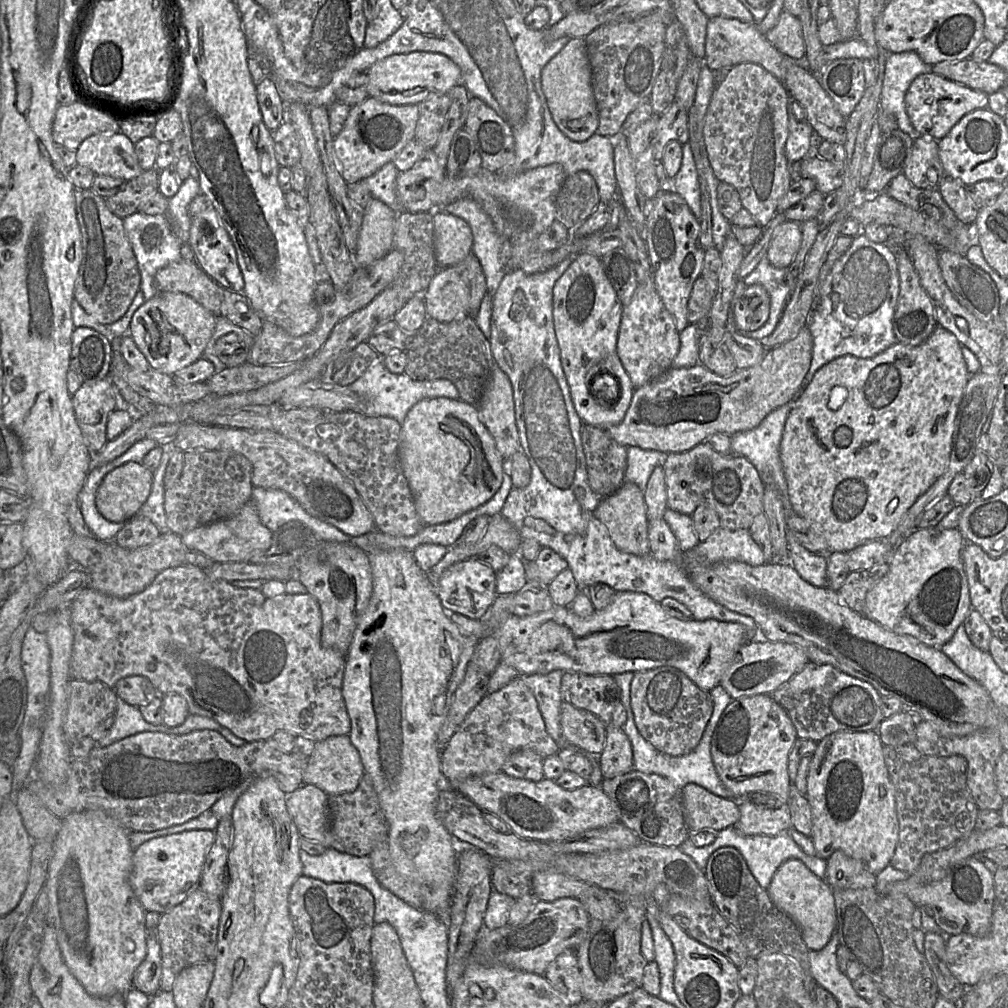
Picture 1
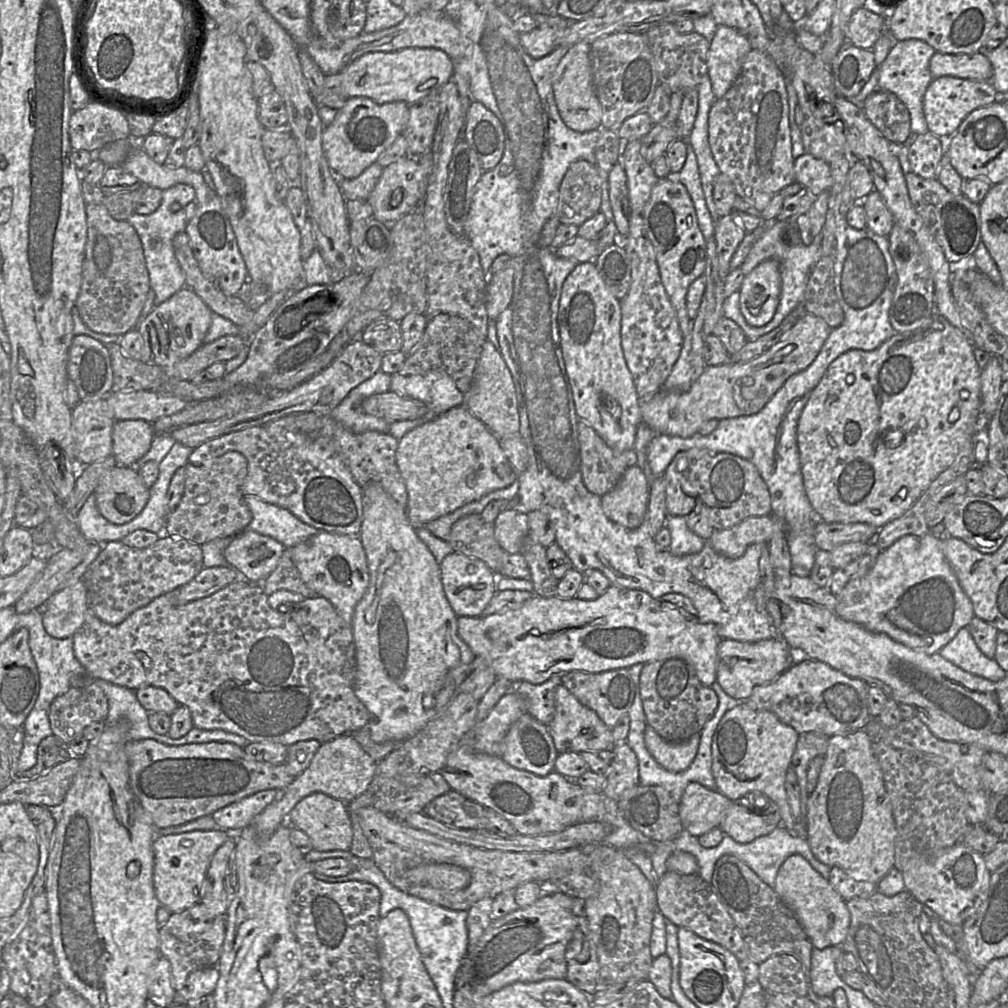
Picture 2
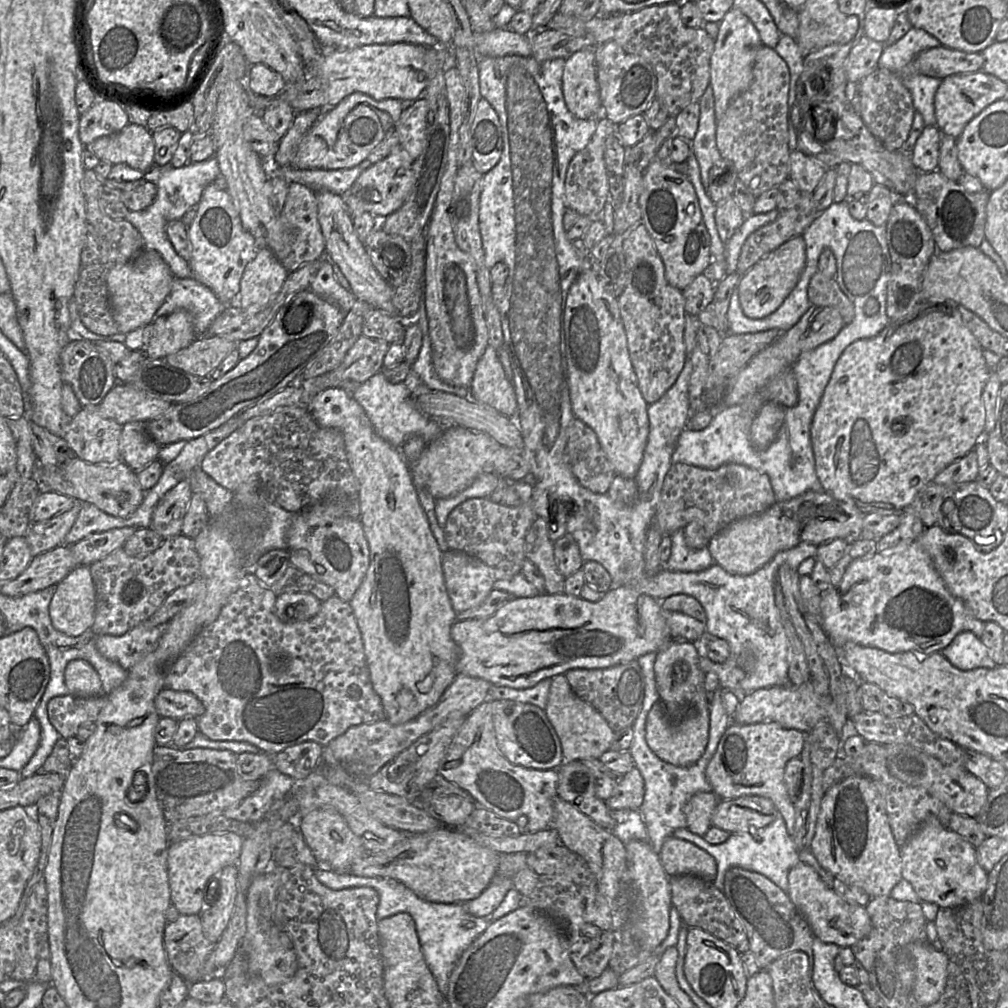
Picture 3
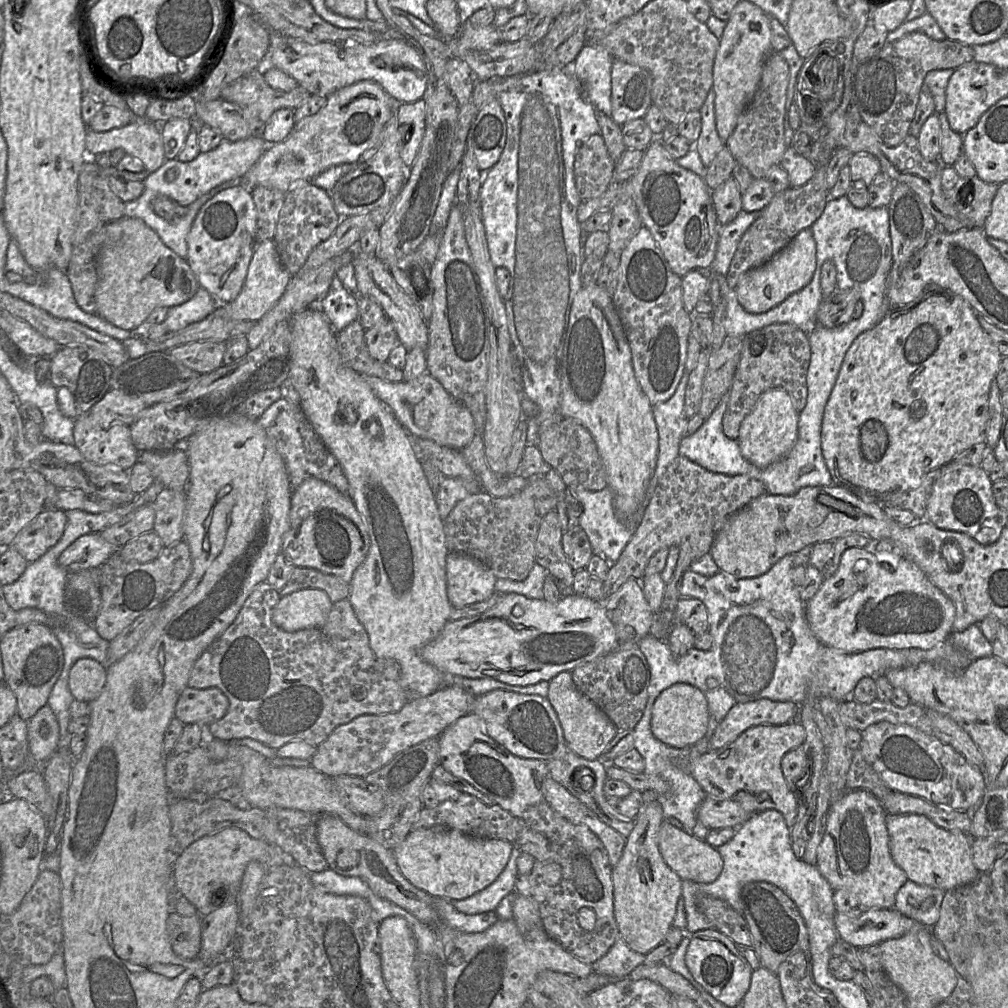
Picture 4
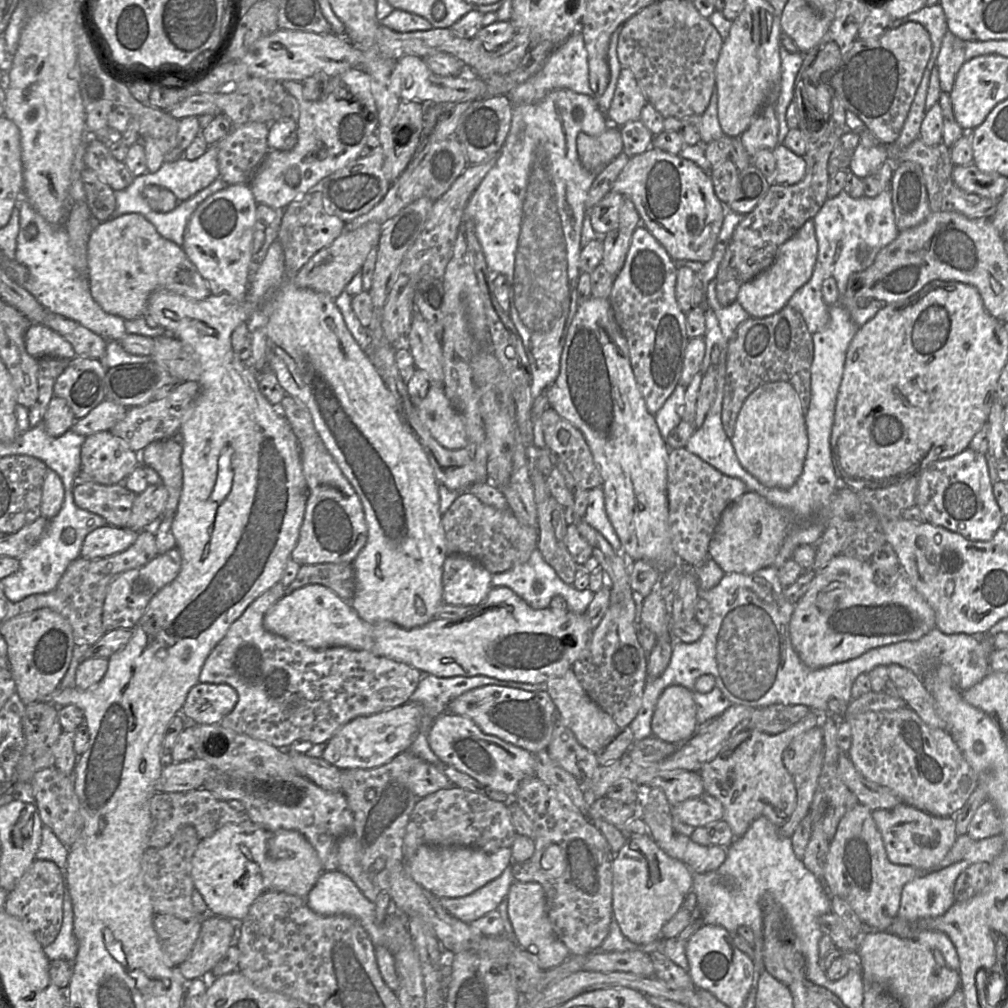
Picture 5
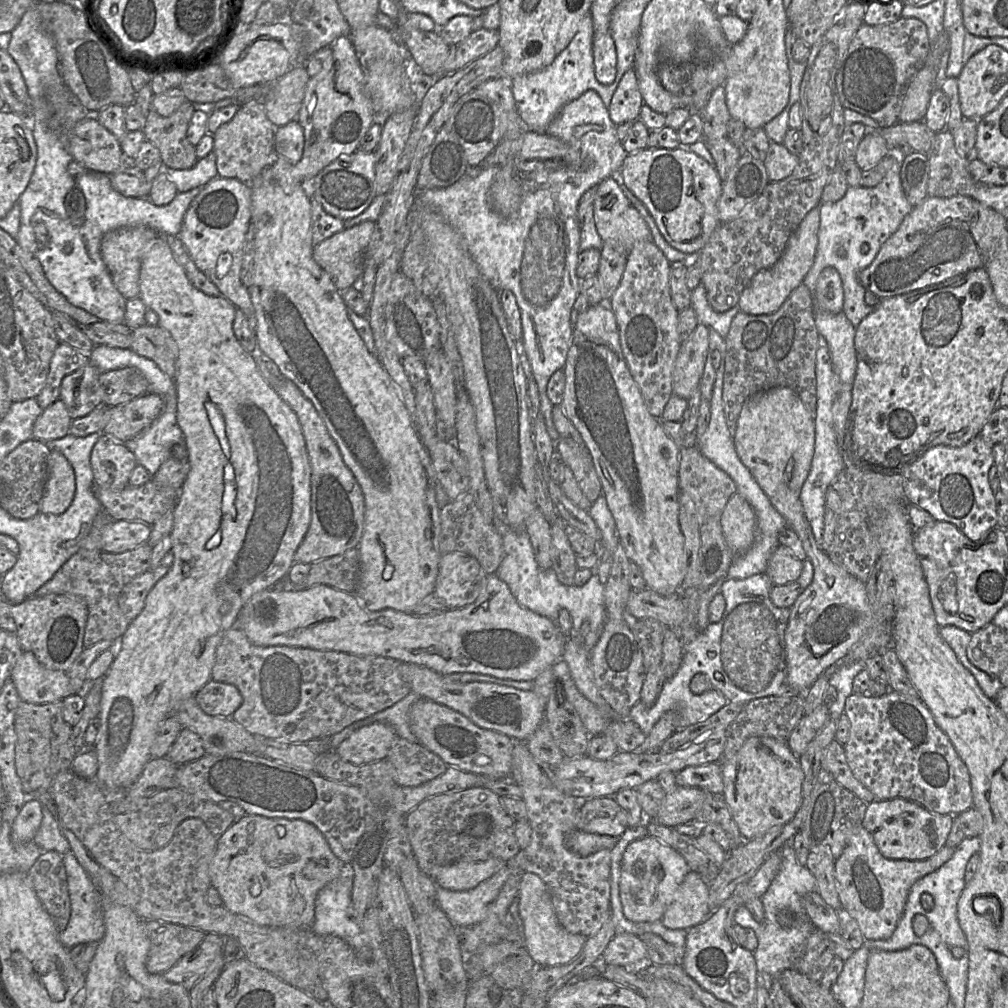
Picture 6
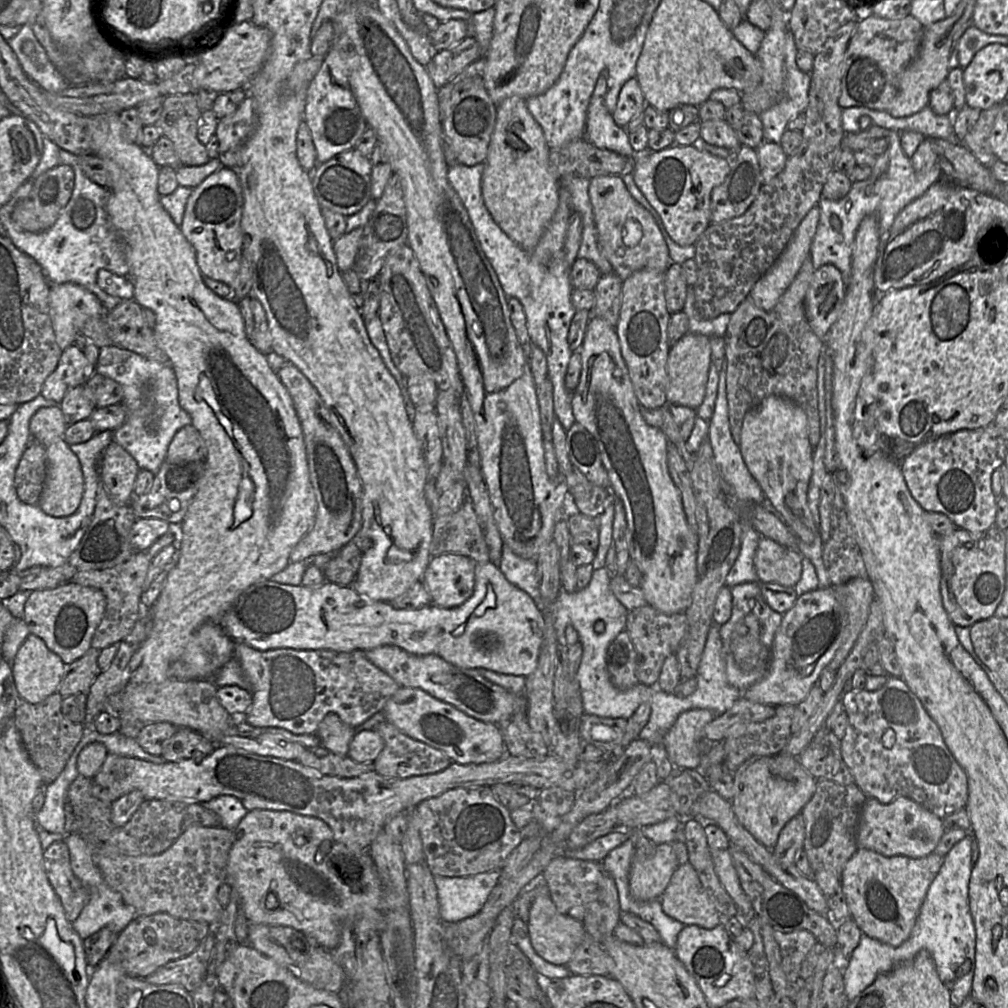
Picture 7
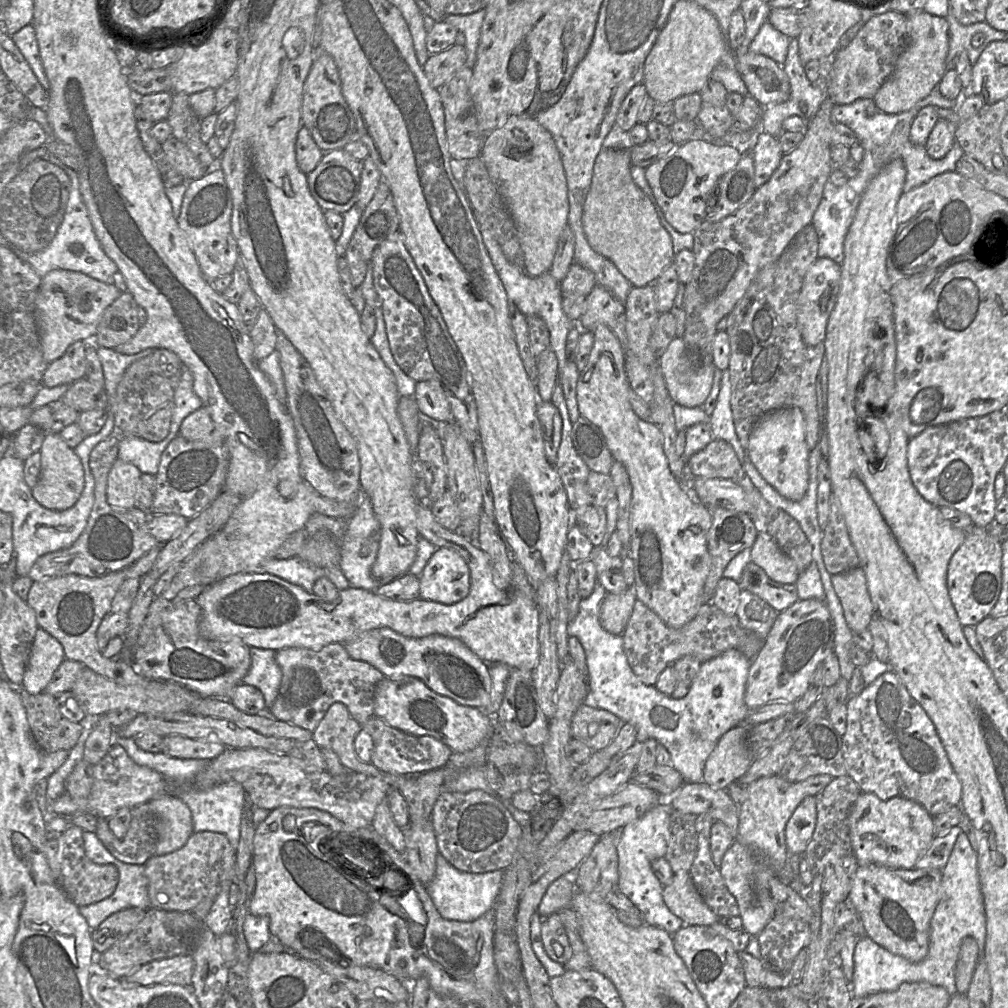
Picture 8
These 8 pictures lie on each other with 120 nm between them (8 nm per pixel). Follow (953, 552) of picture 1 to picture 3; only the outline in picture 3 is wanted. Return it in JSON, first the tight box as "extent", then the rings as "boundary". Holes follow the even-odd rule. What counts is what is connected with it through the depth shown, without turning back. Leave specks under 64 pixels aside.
{"extent":[820,540,984,655],"boundary":[[[917,540],[902,551],[877,551],[869,558],[852,560],[839,584],[822,591],[820,609],[821,626],[837,649],[852,642],[888,652],[913,651],[919,655],[929,655],[941,652],[964,630],[973,632],[978,638],[984,630],[984,622],[948,591],[929,554]]]}

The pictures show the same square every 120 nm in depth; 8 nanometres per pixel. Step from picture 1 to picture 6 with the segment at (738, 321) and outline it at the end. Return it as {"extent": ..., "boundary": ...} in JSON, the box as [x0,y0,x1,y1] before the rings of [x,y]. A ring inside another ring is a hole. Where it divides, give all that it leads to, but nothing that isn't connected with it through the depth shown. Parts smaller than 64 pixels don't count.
{"extent":[738,206,820,315],"boundary":[[[819,206],[812,209],[790,236],[782,256],[771,268],[758,272],[743,290],[738,307],[740,311],[751,315],[766,315],[777,311],[790,293],[803,283],[812,267],[818,245],[820,225]]]}

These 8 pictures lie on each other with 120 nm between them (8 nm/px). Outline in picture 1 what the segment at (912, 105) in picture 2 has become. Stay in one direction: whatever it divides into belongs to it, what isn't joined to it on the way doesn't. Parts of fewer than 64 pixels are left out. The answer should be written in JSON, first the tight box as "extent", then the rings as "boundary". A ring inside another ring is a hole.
{"extent":[880,51,931,139],"boundary":[[[913,51],[888,54],[880,96],[880,107],[895,116],[898,128],[914,139],[920,137],[912,126],[905,109],[905,94],[920,74],[931,72],[931,67]]]}

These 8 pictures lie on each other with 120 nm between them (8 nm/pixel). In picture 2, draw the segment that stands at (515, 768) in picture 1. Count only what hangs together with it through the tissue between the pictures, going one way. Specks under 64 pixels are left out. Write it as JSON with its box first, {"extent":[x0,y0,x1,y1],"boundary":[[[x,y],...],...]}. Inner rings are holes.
{"extent":[501,713,558,777],"boundary":[[[529,713],[509,728],[501,758],[510,766],[544,777],[554,770],[558,752],[548,727]]]}

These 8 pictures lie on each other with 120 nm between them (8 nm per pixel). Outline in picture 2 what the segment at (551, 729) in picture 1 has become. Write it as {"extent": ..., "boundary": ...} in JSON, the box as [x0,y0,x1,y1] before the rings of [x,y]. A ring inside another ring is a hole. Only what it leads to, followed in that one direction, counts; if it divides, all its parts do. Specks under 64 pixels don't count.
{"extent":[510,675,561,726],"boundary":[[[553,675],[540,684],[526,681],[512,682],[510,690],[525,698],[528,713],[548,726],[555,713],[555,690],[561,683],[560,675]]]}

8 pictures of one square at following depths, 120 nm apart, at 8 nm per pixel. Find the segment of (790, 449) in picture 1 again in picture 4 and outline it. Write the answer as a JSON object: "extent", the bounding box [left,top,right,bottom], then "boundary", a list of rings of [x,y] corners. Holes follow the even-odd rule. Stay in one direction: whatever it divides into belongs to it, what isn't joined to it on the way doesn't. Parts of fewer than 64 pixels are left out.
{"extent":[821,285,1003,505],"boundary":[[[937,285],[929,287],[930,289],[927,289],[917,300],[905,307],[888,305],[887,314],[873,328],[856,337],[844,356],[835,385],[824,409],[821,425],[821,449],[833,485],[842,487],[865,501],[884,505],[897,491],[905,491],[917,486],[933,469],[950,463],[964,450],[985,441],[990,388],[1003,357],[990,336],[981,327],[977,313],[966,300]]]}

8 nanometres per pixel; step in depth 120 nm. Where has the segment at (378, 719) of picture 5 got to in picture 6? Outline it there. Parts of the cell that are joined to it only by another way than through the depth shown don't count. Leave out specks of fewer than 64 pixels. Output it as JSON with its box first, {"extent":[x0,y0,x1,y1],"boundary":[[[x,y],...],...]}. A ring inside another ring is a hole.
{"extent":[334,722,397,765],"boundary":[[[376,722],[356,729],[334,751],[347,762],[364,765],[385,759],[397,737],[390,725]]]}

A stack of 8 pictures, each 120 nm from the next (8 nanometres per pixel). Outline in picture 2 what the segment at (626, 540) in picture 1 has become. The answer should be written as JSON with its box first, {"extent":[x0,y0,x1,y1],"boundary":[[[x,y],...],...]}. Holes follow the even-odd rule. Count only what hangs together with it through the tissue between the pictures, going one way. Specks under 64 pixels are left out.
{"extent":[601,467,650,529],"boundary":[[[629,467],[618,484],[601,497],[605,516],[628,529],[638,528],[648,508],[650,482],[647,469]]]}

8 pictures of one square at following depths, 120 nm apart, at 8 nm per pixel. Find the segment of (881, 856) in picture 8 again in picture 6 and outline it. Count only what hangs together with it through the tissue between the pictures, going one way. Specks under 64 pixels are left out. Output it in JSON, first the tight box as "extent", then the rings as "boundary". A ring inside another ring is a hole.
{"extent":[862,798,953,860],"boundary":[[[894,798],[869,803],[862,826],[871,834],[885,858],[924,860],[935,855],[946,844],[953,820],[952,815],[935,814],[915,802]]]}

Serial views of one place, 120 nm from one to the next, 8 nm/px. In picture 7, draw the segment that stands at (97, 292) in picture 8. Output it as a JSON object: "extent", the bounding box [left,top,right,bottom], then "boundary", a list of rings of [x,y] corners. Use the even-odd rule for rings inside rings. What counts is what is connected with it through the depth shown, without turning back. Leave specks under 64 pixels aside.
{"extent":[49,283,105,350],"boundary":[[[73,283],[51,284],[49,310],[57,344],[61,350],[74,344],[84,323],[92,317],[105,316],[98,297]]]}

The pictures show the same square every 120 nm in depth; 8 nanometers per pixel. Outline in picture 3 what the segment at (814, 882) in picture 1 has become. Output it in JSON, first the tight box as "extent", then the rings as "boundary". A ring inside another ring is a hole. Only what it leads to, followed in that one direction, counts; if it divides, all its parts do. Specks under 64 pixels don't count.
{"extent":[788,862,871,947],"boundary":[[[799,862],[788,873],[788,897],[810,926],[814,937],[824,943],[851,947],[871,931],[871,919],[866,908],[851,904],[835,893],[809,865]]]}

